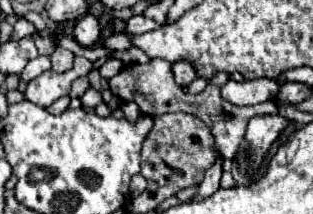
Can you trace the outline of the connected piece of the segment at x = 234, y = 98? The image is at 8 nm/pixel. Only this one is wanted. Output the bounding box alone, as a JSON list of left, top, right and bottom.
[220,79,280,105]

